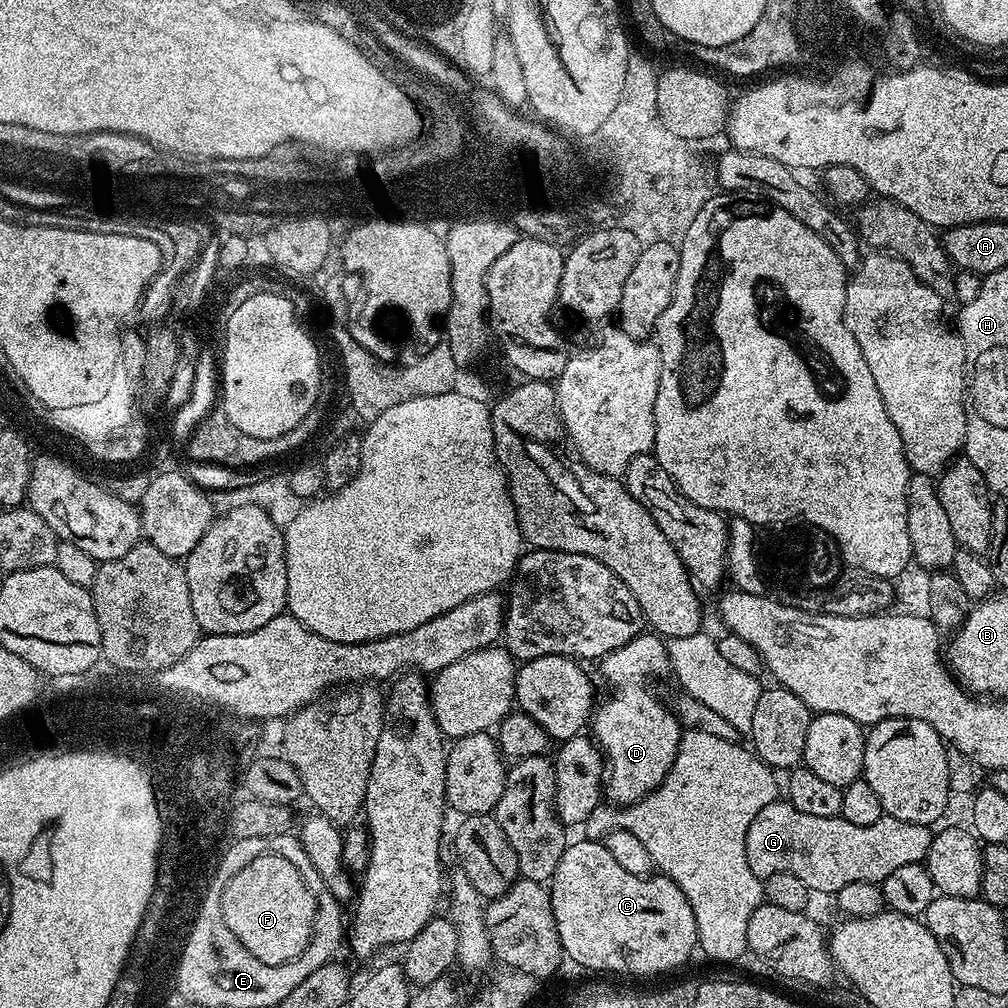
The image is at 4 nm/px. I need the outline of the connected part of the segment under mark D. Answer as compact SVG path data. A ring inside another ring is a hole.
M645 630L630 642L626 642L626 646L606 654L599 661L598 667L601 674L613 684L612 693L595 705L590 721L591 735L599 744L606 761L606 796L613 805L635 804L663 782L670 766L674 766L674 758L680 745L682 725L675 711L669 705L667 708L648 689L648 680L654 679L655 676L669 675L668 646L659 635Z

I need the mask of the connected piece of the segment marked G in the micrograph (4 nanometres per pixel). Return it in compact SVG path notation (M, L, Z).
M778 798L773 804L762 806L762 810L758 810L758 818L750 824L746 834L746 856L750 870L754 870L756 876L763 878L775 872L794 874L802 878L813 893L835 894L842 890L842 886L850 886L850 882L880 884L901 866L927 861L933 835L933 829L927 824L902 822L893 816L884 815L874 822L874 826L854 826L854 822L846 822L841 816L814 818L814 814L802 814L802 810L789 804L787 799Z

